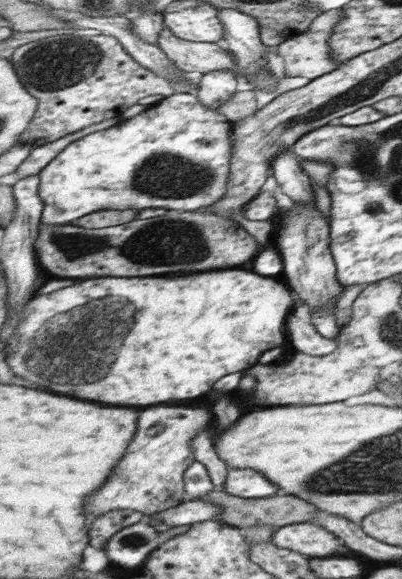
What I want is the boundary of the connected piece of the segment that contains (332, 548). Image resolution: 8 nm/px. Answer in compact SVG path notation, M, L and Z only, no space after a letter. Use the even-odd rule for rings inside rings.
M299 522L279 527L273 531L271 541L275 546L299 552L307 558L337 555L337 547L344 548L343 540L327 531L317 522Z

